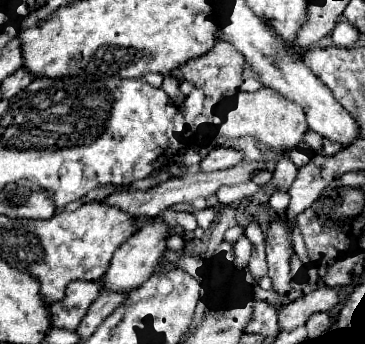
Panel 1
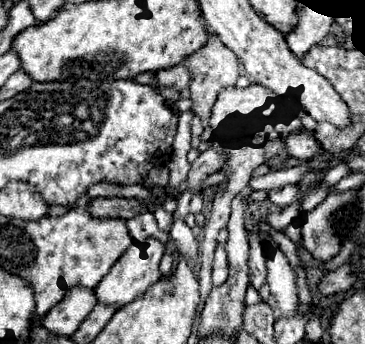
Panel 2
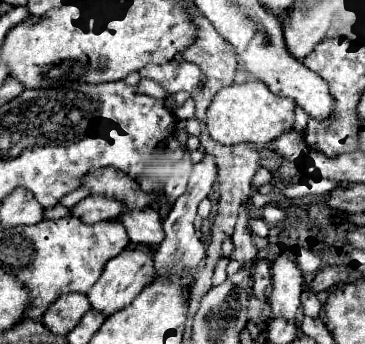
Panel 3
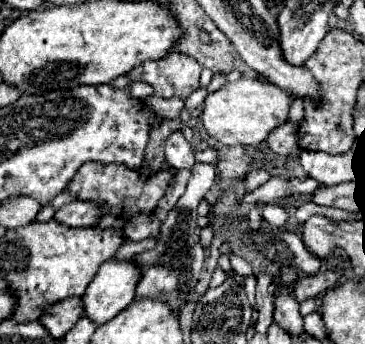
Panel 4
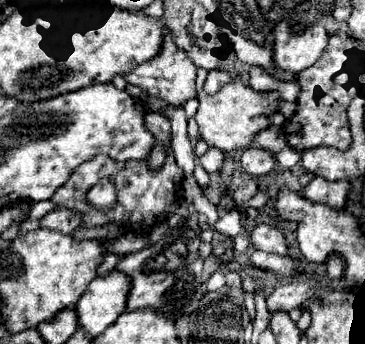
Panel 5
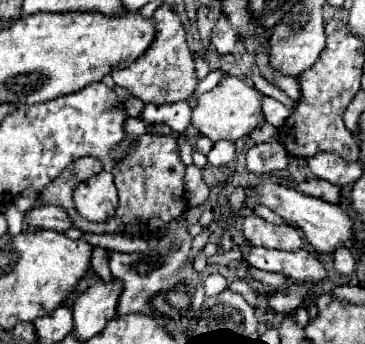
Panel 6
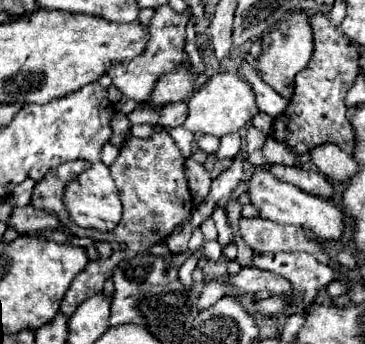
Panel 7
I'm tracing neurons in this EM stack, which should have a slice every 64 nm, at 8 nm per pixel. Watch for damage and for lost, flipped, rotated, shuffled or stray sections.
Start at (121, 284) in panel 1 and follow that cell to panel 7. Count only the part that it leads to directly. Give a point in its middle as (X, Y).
(93, 319)

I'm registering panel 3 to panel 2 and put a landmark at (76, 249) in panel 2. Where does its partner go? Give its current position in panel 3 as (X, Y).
(77, 248)

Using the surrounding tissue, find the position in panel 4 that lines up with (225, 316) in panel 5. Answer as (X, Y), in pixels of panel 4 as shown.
(226, 318)

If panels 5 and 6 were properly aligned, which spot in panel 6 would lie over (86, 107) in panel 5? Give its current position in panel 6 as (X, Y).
(80, 107)

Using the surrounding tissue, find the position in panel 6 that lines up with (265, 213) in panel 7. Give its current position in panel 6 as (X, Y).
(265, 212)

